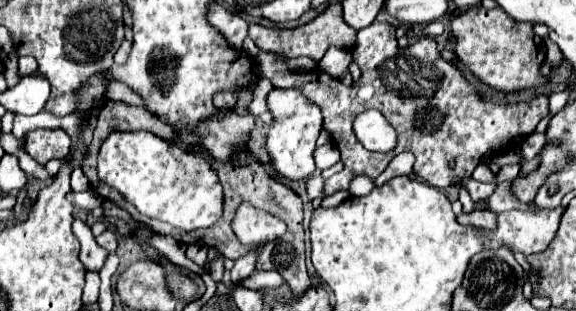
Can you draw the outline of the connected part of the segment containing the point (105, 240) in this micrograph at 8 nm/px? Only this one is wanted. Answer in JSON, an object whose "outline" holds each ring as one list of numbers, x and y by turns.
{"outline":[[105,230,103,234,95,236,95,240,97,240,99,246,103,246,103,248,109,250,109,252,117,248,117,238,115,238,115,232,113,232,113,230]]}

